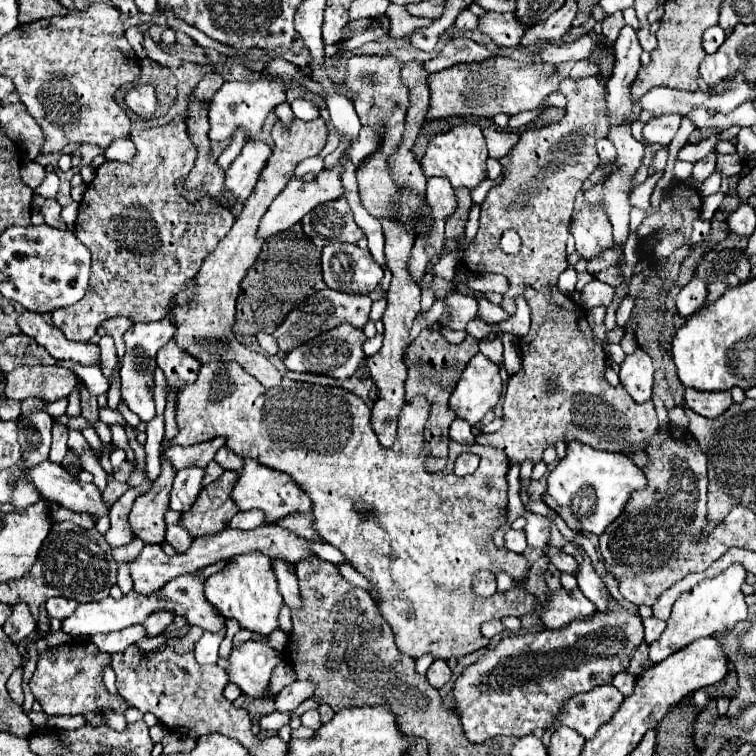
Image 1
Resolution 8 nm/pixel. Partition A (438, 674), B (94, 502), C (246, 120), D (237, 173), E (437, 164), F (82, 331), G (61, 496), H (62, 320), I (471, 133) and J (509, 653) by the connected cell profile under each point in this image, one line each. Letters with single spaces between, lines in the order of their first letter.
A
B G
C
D
E I
F H
J

